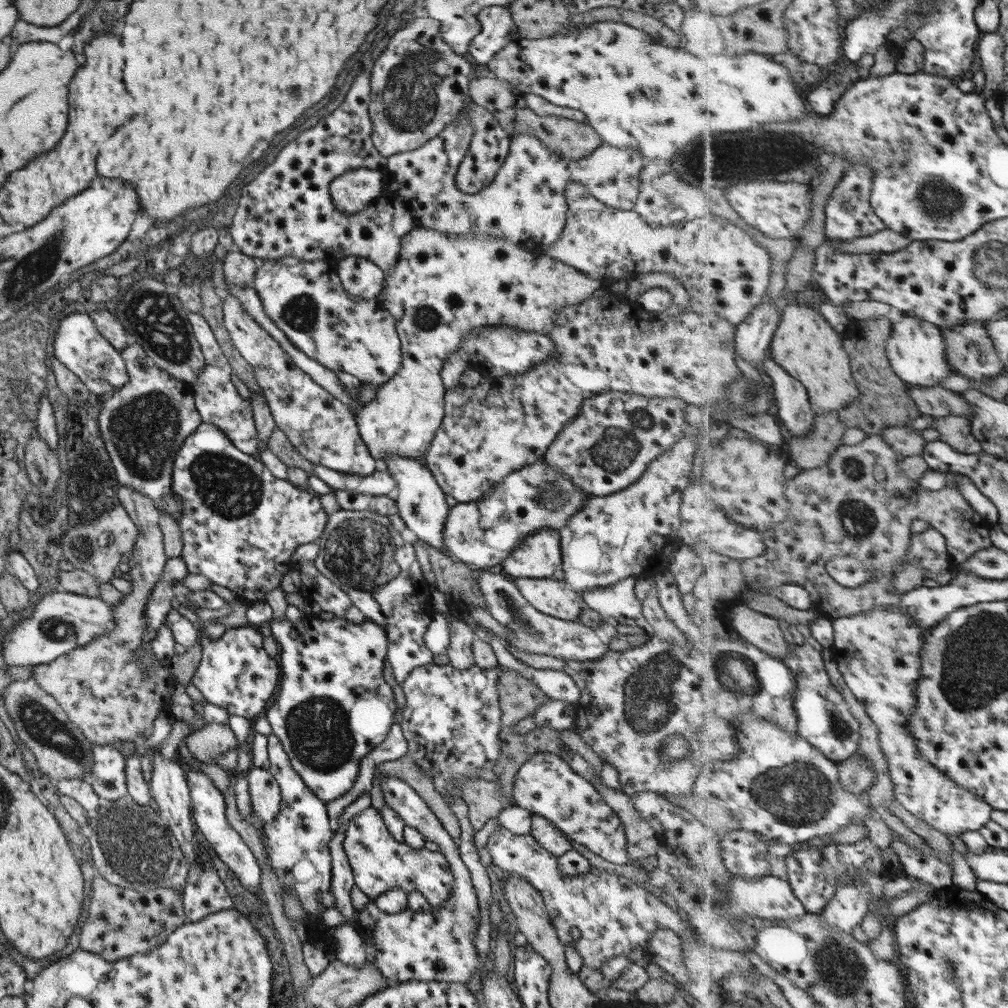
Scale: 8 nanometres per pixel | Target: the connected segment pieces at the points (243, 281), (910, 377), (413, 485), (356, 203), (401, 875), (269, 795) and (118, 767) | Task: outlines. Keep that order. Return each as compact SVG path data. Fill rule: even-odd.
M230 250L223 259L225 282L234 286L253 286L258 266L254 257L249 257L240 250Z
M902 316L894 322L894 332L887 345L887 353L895 372L902 380L911 386L934 387L944 384L946 378L955 374L943 329L916 316Z
M388 456L380 463L380 467L388 469L396 480L397 488L393 493L396 494L400 518L406 524L408 531L412 532L417 539L423 540L443 554L450 556L449 552L445 550L445 543L442 540L446 520L450 513L450 508L445 500L447 495L440 489L423 461L402 458L402 456Z
M382 166L377 170L358 168L346 171L329 185L332 202L345 214L356 214L382 196L385 178L386 172Z
M370 806L347 824L344 839L346 853L355 885L371 900L380 894L400 887L408 892L416 890L430 903L431 908L440 907L452 895L453 874L450 863L440 851L420 848L414 850L404 842L396 842L384 824L379 810Z
M254 766L245 778L248 780L248 792L254 814L260 818L262 825L274 822L282 802L278 781L270 771Z
M92 743L94 766L90 772L90 783L103 802L115 802L129 797L126 783L126 757L114 746Z

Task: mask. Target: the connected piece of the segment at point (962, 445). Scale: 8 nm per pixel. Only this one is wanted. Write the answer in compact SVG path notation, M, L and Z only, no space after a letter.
M937 417L934 428L940 432L940 439L964 454L980 454L984 451L982 442L974 436L971 420L968 417Z

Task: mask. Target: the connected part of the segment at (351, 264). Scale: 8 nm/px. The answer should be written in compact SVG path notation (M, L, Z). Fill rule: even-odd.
M349 256L341 258L335 265L344 290L356 300L379 298L386 274L376 263L366 257Z

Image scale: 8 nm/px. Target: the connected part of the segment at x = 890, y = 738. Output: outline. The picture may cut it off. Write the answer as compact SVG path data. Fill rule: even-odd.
M893 605L893 606L887 607L886 609L874 609L874 611L870 611L868 613L855 614L855 616L850 616L849 618L835 619L834 624L835 624L836 640L835 640L835 646L833 649L835 650L835 656L837 658L837 661L839 662L840 670L843 672L845 679L847 680L847 683L849 684L849 687L855 692L855 695L860 699L860 702L863 702L867 706L867 710L870 713L870 716L872 716L872 720L874 720L874 722L876 722L876 724L878 724L878 728L880 728L880 732L882 732L882 733L880 733L880 742L882 742L882 750L884 750L884 752L886 752L886 756L888 756L888 762L890 762L889 763L889 774L892 776L892 778L894 778L894 784L896 784L896 797L898 798L898 800L900 802L902 802L902 804L904 806L906 806L906 808L908 808L909 811L912 811L912 813L918 815L918 817L920 817L920 819L926 821L927 823L934 825L934 827L936 827L936 829L942 831L943 833L946 833L948 836L957 835L959 838L963 838L964 833L968 833L968 831L980 831L980 830L984 829L984 827L986 827L986 825L988 825L988 823L993 819L993 814L994 814L995 808L992 805L990 805L990 803L986 802L984 800L984 797L982 797L982 795L978 795L978 794L974 793L974 791L972 791L970 789L966 789L966 787L964 787L964 785L960 785L960 783L958 781L956 781L956 779L953 779L948 774L945 774L938 766L935 766L935 764L931 761L931 759L927 759L926 757L924 757L924 753L922 753L922 751L920 751L920 746L918 746L918 739L916 739L916 735L914 735L914 731L912 731L912 729L910 729L910 726L912 726L912 723L910 723L912 721L912 716L914 716L914 714L916 714L916 710L918 710L919 706L920 706L919 684L920 684L920 680L922 680L922 678L924 678L923 650L924 650L924 644L926 644L926 641L927 641L927 632L928 632L928 630L932 631L932 629L927 629L927 628L924 628L923 626L921 626L921 624L919 622L917 622L917 620L914 619L910 613L904 613L904 609L900 605Z

